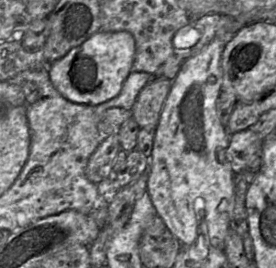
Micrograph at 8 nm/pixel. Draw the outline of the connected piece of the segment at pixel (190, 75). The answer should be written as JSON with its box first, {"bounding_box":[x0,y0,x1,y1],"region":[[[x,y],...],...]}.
{"bounding_box":[147,34,235,250],"region":[[[217,34],[209,44],[185,61],[173,81],[156,128],[148,169],[147,192],[157,215],[182,245],[191,245],[199,236],[203,236],[210,246],[224,250],[225,239],[230,231],[230,217],[235,200],[235,173],[226,157],[231,137],[227,127],[220,121],[217,102],[223,83],[222,55],[234,35]]]}

